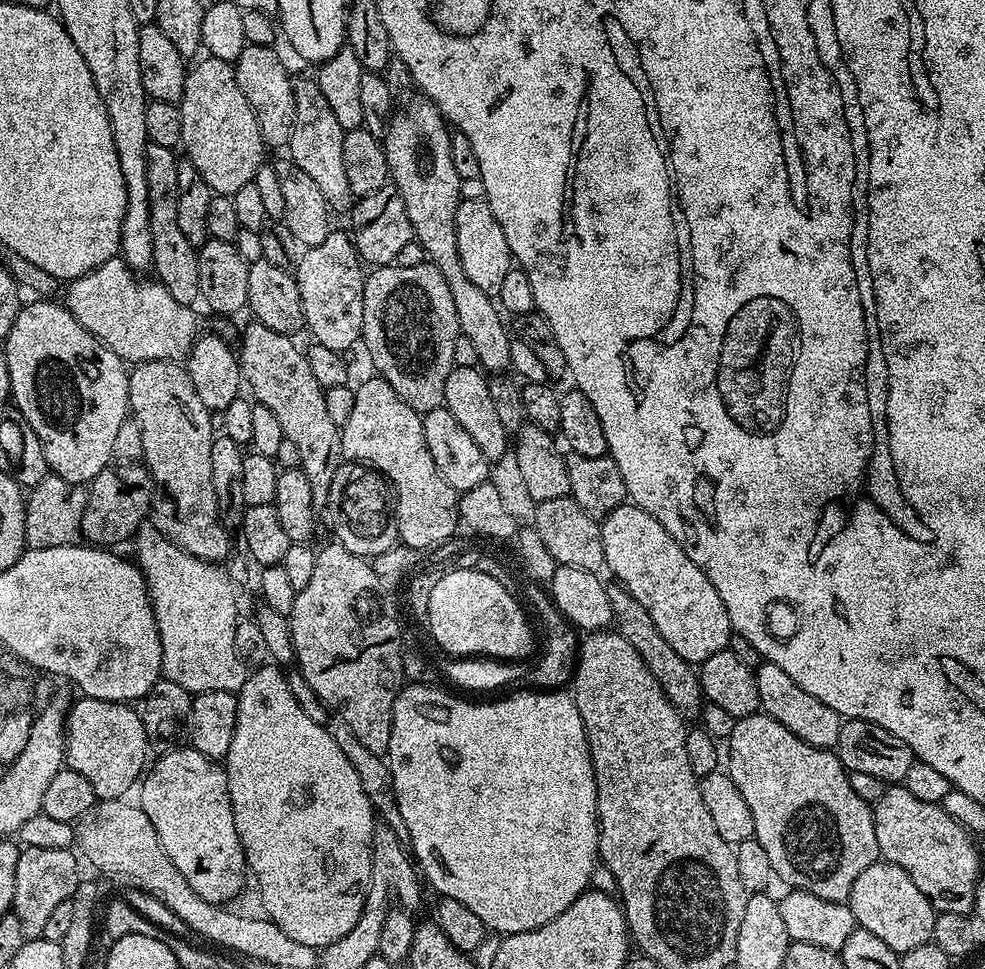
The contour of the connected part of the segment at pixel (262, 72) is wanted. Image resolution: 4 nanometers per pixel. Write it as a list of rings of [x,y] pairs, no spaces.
[[[245,43],[244,49],[234,62],[238,90],[250,102],[254,118],[258,118],[258,130],[269,149],[283,149],[290,134],[294,134],[294,76],[288,73],[282,57],[272,46]]]

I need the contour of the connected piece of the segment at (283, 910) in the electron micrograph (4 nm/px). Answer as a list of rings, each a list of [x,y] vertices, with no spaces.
[[[271,667],[253,671],[236,693],[238,718],[234,726],[234,742],[230,742],[230,750],[222,767],[228,773],[228,793],[234,810],[234,826],[238,830],[240,844],[244,847],[247,867],[251,875],[253,872],[257,882],[260,883],[260,900],[268,911],[265,912],[267,919],[274,921],[282,930],[286,930],[290,938],[295,938],[296,941],[311,948],[323,950],[329,944],[338,942],[338,938],[350,934],[350,930],[354,930],[354,922],[358,922],[362,914],[368,887],[372,881],[370,854],[372,853],[372,835],[378,823],[378,816],[370,798],[367,797],[367,792],[362,788],[362,782],[359,781],[358,773],[351,765],[350,758],[342,754],[342,746],[338,746],[338,742],[334,742],[334,738],[330,738],[330,734],[326,734],[326,730],[322,730],[322,726],[318,726],[314,718],[310,718],[306,710],[302,710],[302,706],[298,706],[298,698],[294,698],[290,690],[287,675],[279,667]]]

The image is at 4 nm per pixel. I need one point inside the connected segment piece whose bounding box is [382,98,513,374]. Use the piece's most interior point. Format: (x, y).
(417, 139)

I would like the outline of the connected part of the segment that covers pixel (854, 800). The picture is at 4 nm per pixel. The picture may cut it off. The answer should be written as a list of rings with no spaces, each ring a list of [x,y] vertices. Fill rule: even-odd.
[[[742,716],[726,741],[726,771],[730,778],[734,778],[734,786],[738,786],[742,798],[746,798],[750,814],[754,814],[754,838],[762,842],[762,850],[766,850],[770,858],[773,873],[779,879],[781,876],[789,889],[844,902],[850,890],[854,890],[858,874],[881,859],[878,837],[874,834],[873,805],[854,794],[850,775],[835,751],[802,742],[798,734],[790,734],[790,730],[773,716]]]

